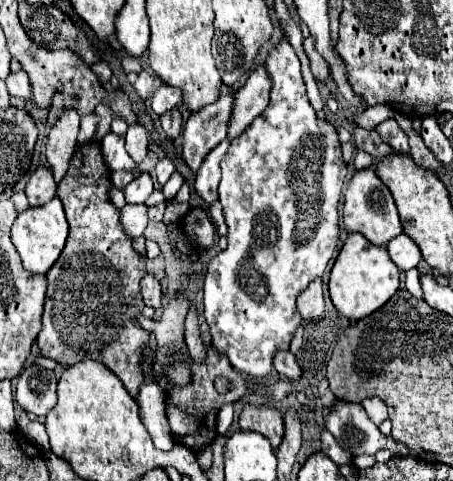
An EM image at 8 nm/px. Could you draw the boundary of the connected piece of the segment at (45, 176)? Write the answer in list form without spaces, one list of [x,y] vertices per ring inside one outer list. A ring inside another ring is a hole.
[[[40,166],[26,184],[26,196],[30,200],[30,206],[42,206],[50,202],[56,196],[56,182],[52,178],[52,170],[46,166]]]

